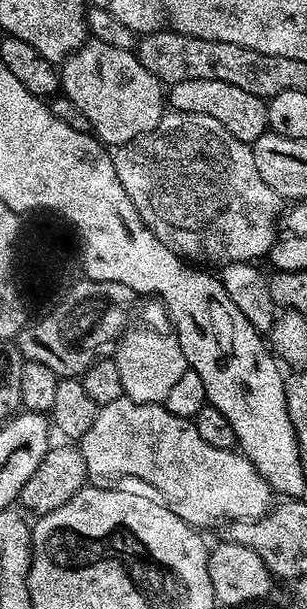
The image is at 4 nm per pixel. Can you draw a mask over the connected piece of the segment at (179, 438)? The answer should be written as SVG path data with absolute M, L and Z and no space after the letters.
M122 395L119 399L115 399L115 403L107 403L100 406L97 410L97 418L95 423L91 423L91 431L87 431L87 435L83 435L79 442L79 448L83 459L87 463L87 475L89 476L88 484L95 489L118 489L119 491L127 491L131 495L143 495L143 499L151 499L152 501L160 501L163 507L170 509L175 515L183 518L188 525L192 525L198 531L205 531L208 525L217 525L228 523L235 520L253 521L257 517L268 513L275 501L275 494L269 488L269 484L259 475L259 471L248 459L240 452L232 449L220 449L219 447L211 447L211 443L207 443L199 436L199 431L194 427L192 420L179 415L171 415L171 411L165 409L164 404L144 405L138 401L132 401L131 398Z

